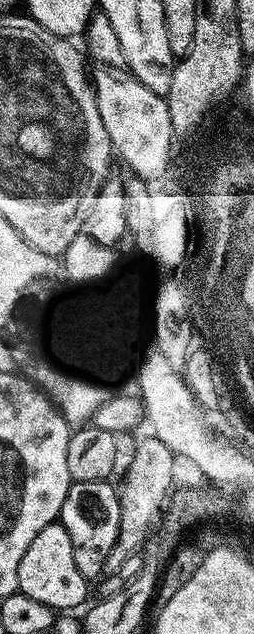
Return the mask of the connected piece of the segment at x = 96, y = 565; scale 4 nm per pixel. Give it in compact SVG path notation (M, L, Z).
M110 481L72 482L58 516L58 521L63 523L65 532L69 532L69 540L73 540L73 560L77 560L81 576L89 580L98 579L103 574L105 560L113 544L117 544L121 512L116 487L111 485Z

